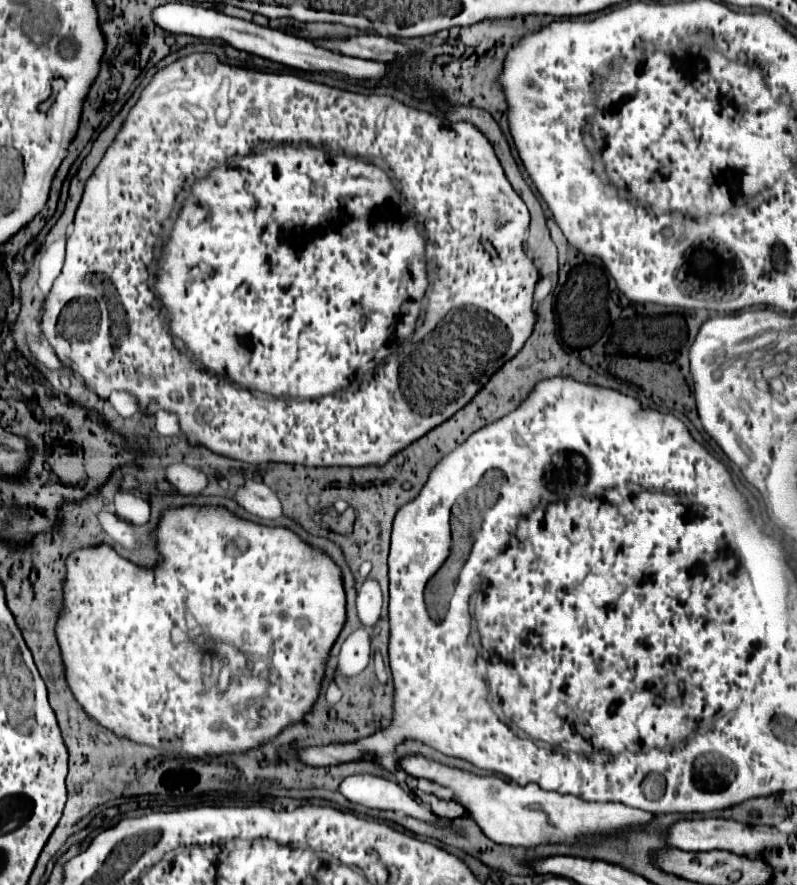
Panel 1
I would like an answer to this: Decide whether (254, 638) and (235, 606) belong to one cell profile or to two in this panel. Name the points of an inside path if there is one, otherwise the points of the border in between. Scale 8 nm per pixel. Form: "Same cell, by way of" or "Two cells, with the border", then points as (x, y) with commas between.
Same cell, by way of (238, 625)

